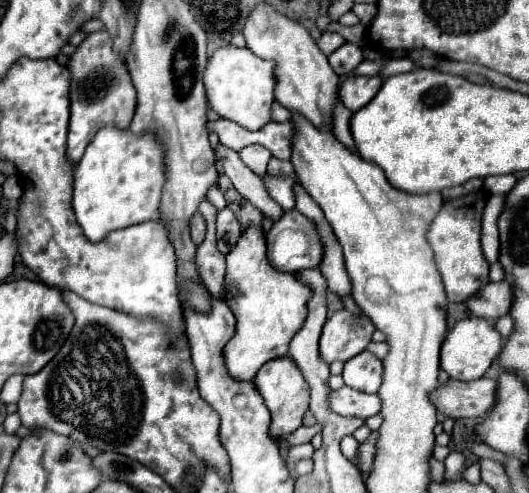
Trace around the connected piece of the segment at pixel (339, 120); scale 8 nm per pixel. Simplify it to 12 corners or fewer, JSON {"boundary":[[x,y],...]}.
{"boundary":[[342,102],[334,108],[334,136],[356,152],[350,134],[352,112]]}

